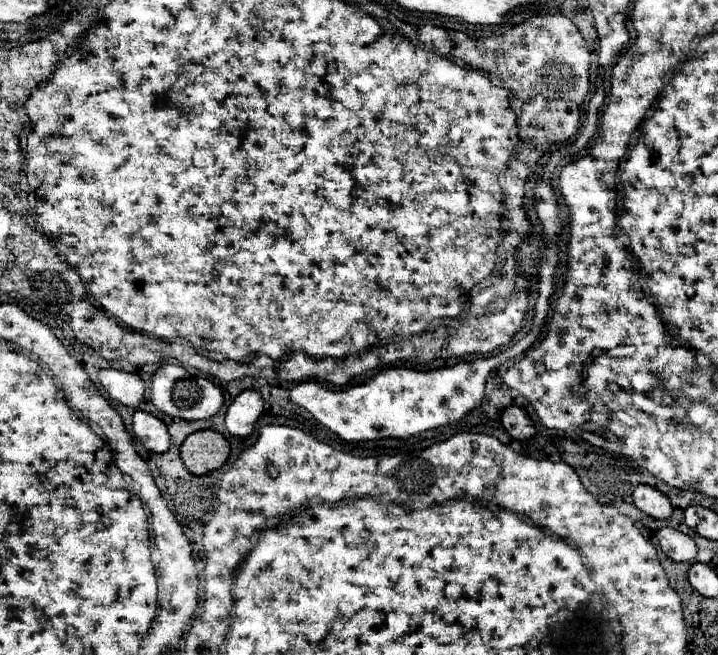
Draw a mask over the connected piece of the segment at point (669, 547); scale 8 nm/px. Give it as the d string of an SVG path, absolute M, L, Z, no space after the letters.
M660 528L656 532L656 536L660 540L662 552L670 560L674 560L674 562L694 562L698 548L688 534L680 532L676 528Z

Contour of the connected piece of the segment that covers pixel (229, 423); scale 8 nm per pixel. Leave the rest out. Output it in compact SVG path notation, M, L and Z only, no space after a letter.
M244 390L234 398L226 412L226 430L232 436L250 436L256 420L264 410L264 400L258 390Z

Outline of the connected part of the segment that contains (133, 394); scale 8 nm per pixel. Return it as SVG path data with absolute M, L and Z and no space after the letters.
M106 368L106 370L98 372L98 380L104 386L104 390L108 392L108 396L118 400L124 406L138 408L138 404L144 398L144 392L146 392L144 380L134 372Z

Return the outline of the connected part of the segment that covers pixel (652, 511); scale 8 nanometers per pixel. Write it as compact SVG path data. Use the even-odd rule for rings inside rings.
M646 484L636 486L632 492L632 498L634 498L634 506L652 518L670 518L672 516L670 500L652 486L646 486Z

